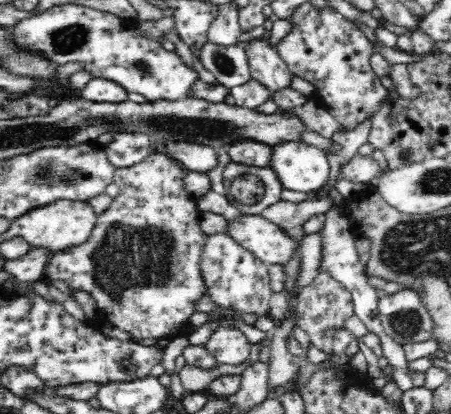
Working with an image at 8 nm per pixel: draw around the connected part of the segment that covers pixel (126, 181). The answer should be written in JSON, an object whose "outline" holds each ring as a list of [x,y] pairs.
{"outline":[[[155,151],[144,161],[132,167],[117,168],[114,183],[118,186],[120,191],[112,200],[110,209],[106,209],[106,211],[103,211],[97,216],[96,225],[91,231],[90,237],[83,244],[53,254],[53,257],[48,261],[45,267],[45,280],[60,279],[60,281],[64,281],[64,283],[66,283],[70,289],[74,289],[74,291],[86,291],[86,293],[90,293],[92,299],[96,299],[98,307],[96,319],[103,324],[107,323],[110,327],[118,327],[118,329],[129,333],[132,338],[138,340],[146,338],[160,340],[163,338],[172,339],[178,336],[184,323],[197,311],[195,309],[195,302],[204,296],[204,280],[202,280],[202,276],[200,276],[198,259],[200,259],[200,253],[202,253],[202,247],[204,247],[207,237],[206,234],[202,233],[200,224],[198,224],[200,211],[197,208],[196,199],[184,190],[182,184],[184,173],[185,170],[170,156]]]}

